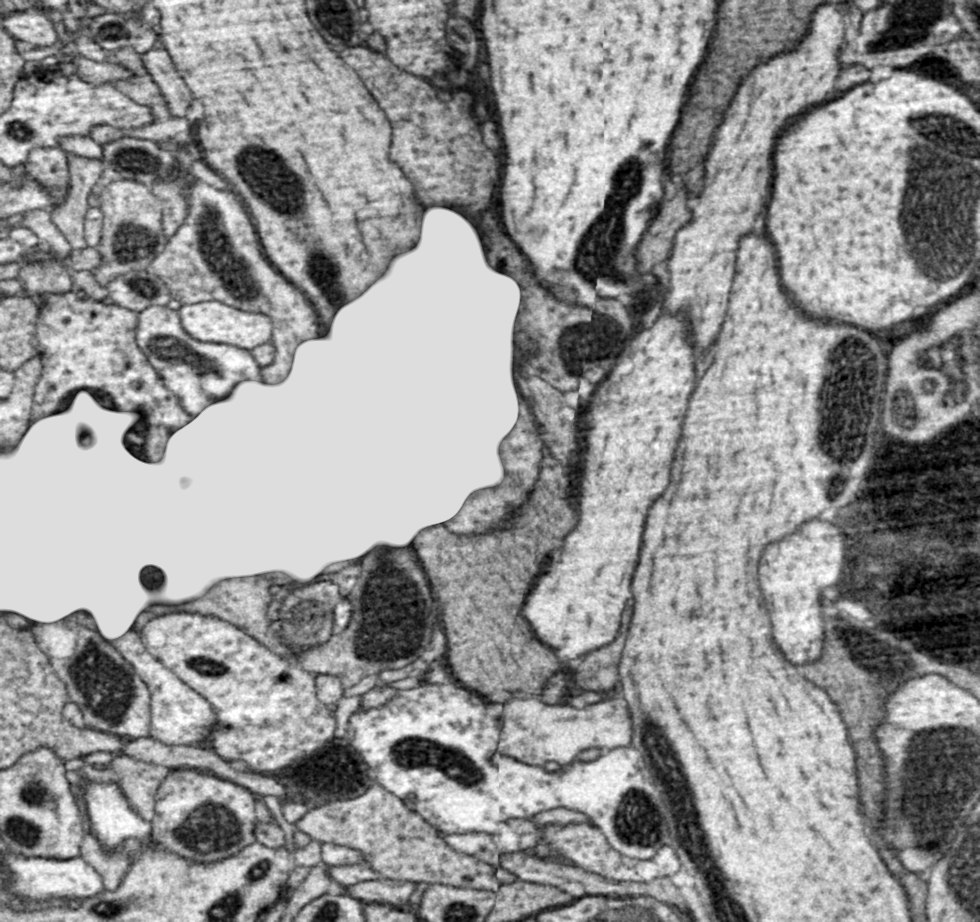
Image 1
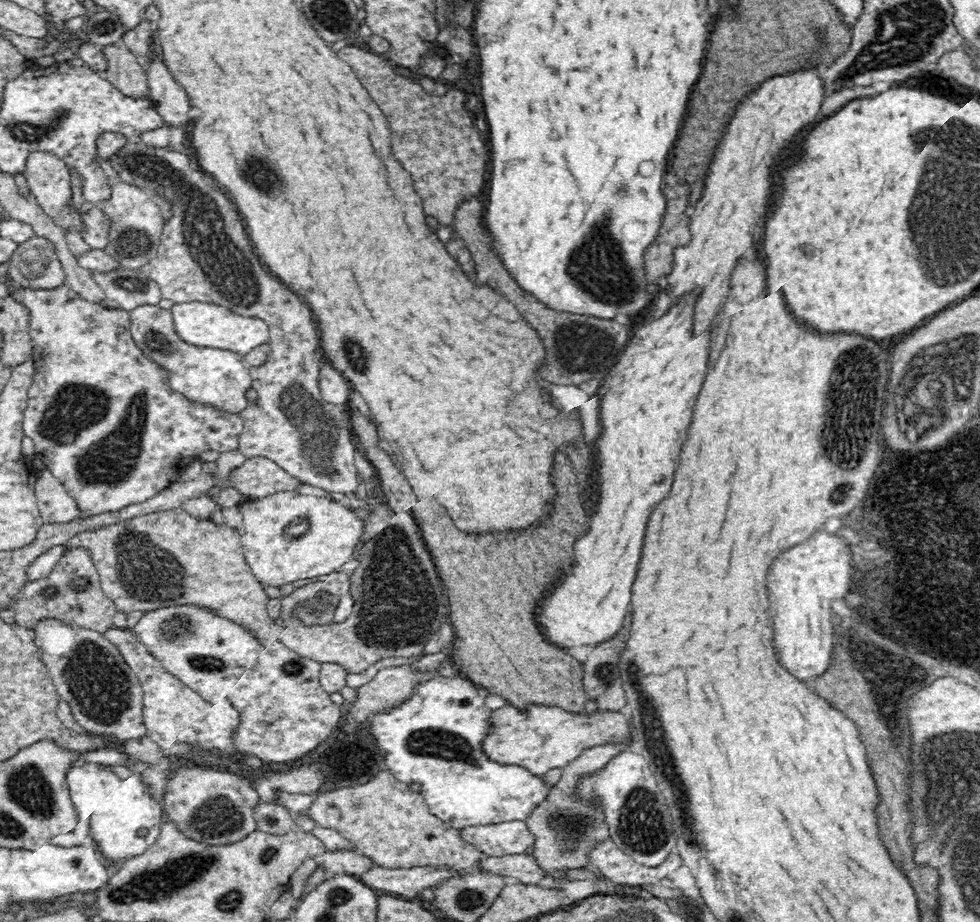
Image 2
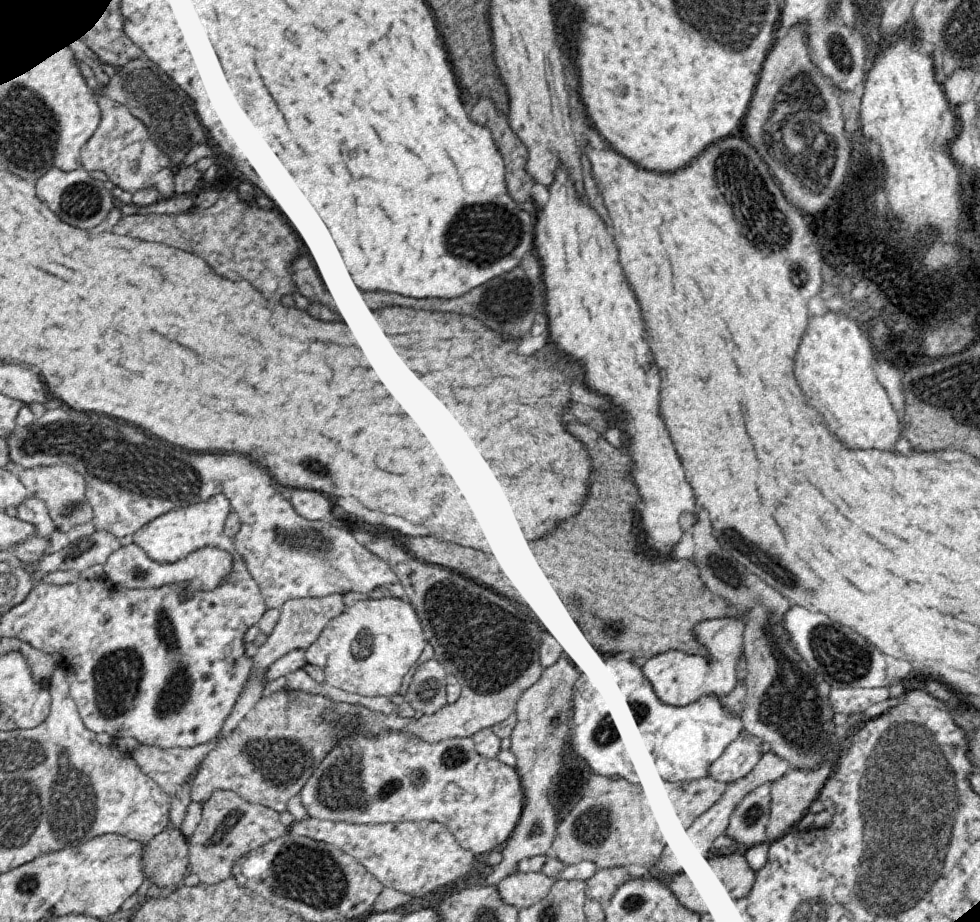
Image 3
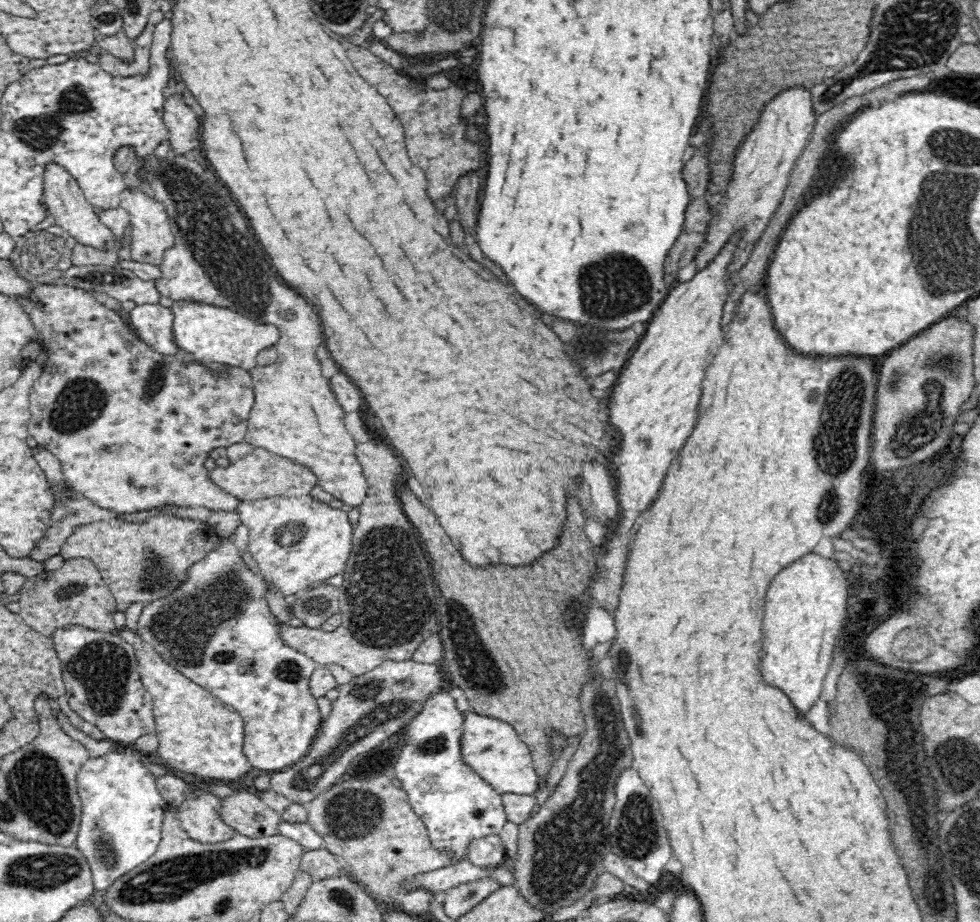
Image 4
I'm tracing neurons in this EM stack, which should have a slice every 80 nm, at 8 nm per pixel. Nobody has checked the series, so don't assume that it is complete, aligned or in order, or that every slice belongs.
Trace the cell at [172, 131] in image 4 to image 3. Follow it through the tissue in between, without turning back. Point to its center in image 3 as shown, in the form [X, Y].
[11, 379]

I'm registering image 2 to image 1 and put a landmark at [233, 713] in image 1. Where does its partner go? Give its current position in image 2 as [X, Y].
[240, 701]

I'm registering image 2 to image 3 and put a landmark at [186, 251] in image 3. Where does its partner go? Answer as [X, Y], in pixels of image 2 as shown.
[385, 115]

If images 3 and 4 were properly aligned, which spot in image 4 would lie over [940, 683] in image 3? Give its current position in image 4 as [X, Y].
[697, 912]

